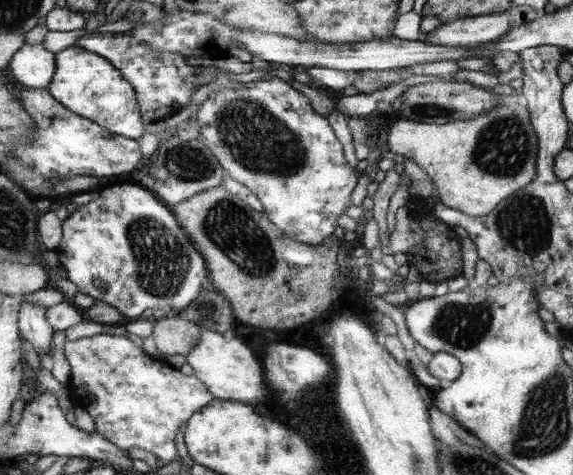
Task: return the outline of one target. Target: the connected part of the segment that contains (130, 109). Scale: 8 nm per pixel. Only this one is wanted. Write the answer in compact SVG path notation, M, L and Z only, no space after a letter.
M72 46L55 54L58 66L47 90L62 105L82 117L99 122L112 133L139 140L144 136L139 97L135 87L103 55Z

